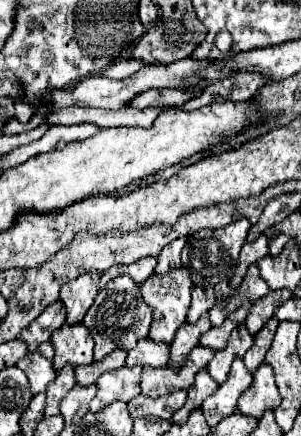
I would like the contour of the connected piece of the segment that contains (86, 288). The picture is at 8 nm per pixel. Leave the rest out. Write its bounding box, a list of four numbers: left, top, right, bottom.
[60,272,100,324]

